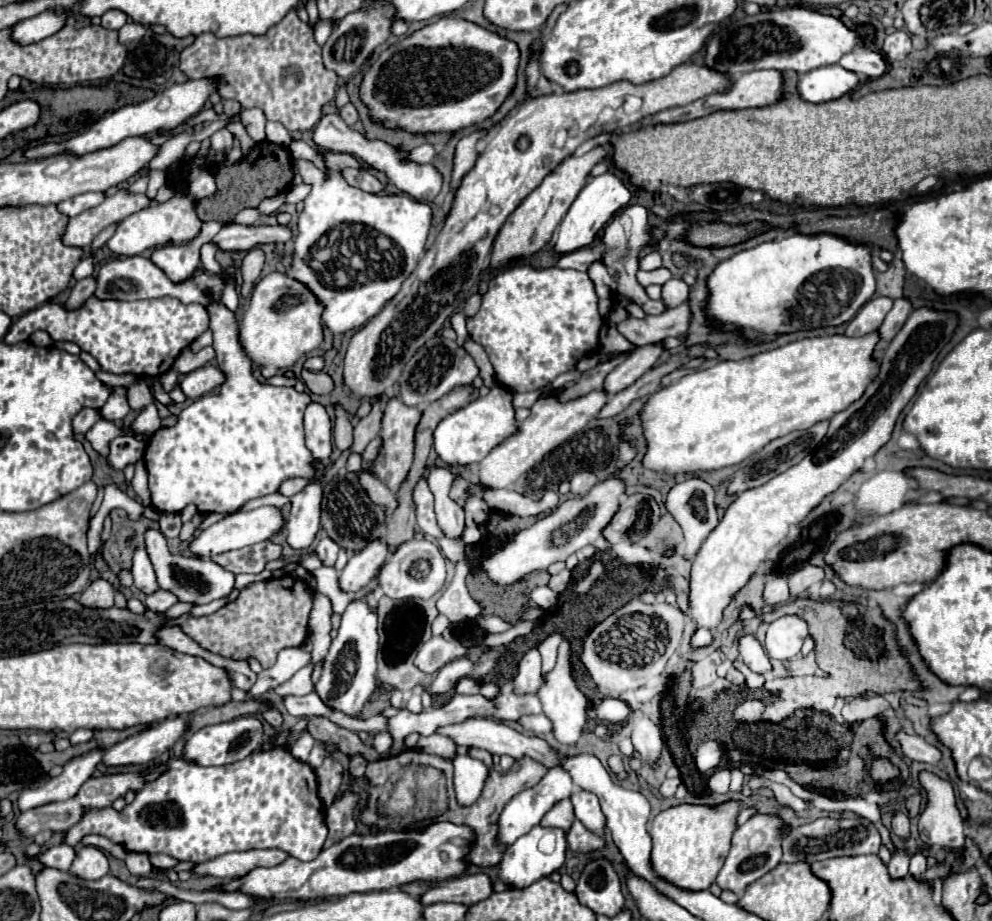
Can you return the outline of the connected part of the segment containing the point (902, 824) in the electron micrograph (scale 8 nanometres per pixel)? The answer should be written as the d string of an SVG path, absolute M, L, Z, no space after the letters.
M898 812L898 814L892 818L892 830L894 830L894 834L896 834L902 842L906 842L906 840L910 838L910 822L908 822L908 816L902 814L902 812Z

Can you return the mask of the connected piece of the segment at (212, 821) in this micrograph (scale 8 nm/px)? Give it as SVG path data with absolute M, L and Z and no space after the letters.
M276 746L268 752L250 754L250 758L234 762L234 766L218 768L190 766L182 758L170 758L154 762L142 776L162 766L164 770L158 778L146 782L122 812L116 812L112 806L86 810L80 822L64 832L64 844L74 848L84 836L98 834L114 844L122 844L126 852L162 852L196 864L228 852L254 848L280 848L302 860L320 854L328 828L318 798L316 774L286 748Z

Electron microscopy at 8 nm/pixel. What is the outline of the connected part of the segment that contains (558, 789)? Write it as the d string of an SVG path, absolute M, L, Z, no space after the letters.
M548 770L546 776L532 788L522 790L520 794L516 794L502 810L502 814L498 816L498 832L496 832L496 844L500 846L510 846L516 838L520 838L522 834L530 832L536 824L540 824L542 816L560 800L570 798L572 794L572 782L570 776L564 770Z

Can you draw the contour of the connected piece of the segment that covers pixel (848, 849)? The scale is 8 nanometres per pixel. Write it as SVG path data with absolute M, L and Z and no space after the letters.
M818 818L810 824L792 828L790 834L782 840L782 862L794 864L794 862L818 862L828 860L834 856L858 856L858 854L878 854L880 850L880 834L878 830L864 818Z

